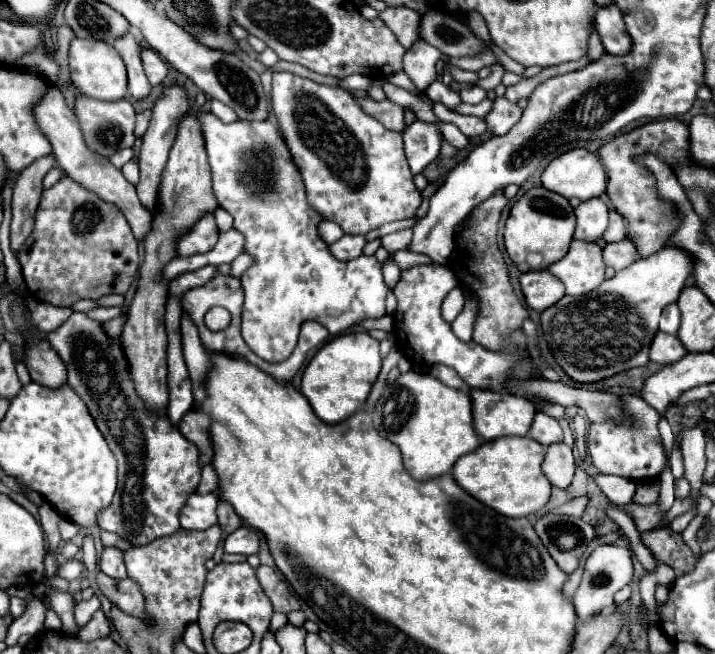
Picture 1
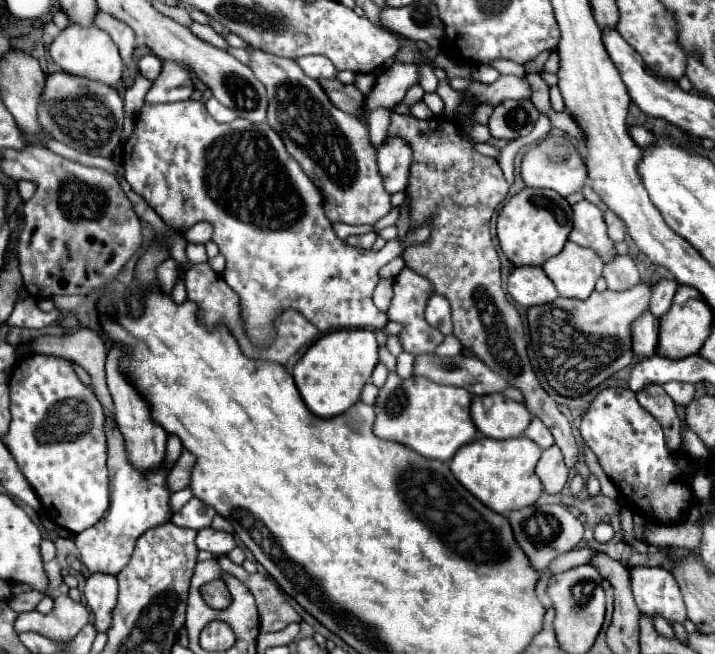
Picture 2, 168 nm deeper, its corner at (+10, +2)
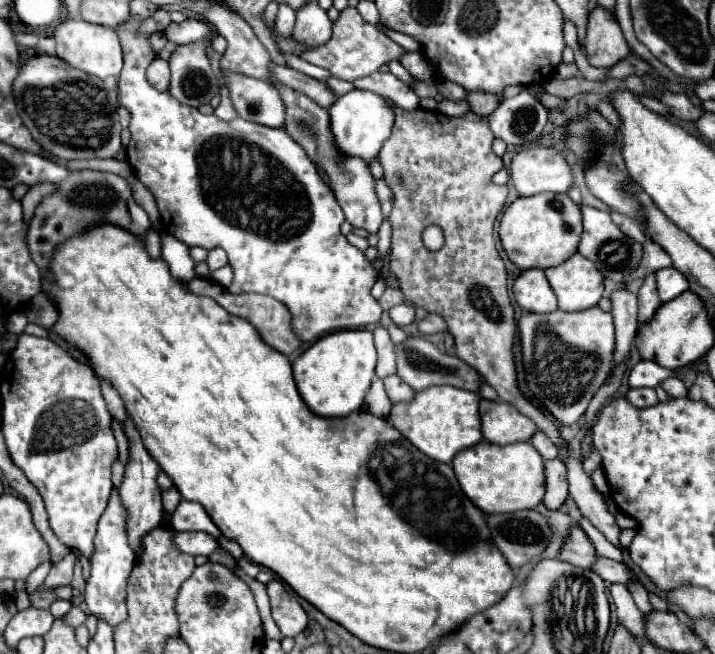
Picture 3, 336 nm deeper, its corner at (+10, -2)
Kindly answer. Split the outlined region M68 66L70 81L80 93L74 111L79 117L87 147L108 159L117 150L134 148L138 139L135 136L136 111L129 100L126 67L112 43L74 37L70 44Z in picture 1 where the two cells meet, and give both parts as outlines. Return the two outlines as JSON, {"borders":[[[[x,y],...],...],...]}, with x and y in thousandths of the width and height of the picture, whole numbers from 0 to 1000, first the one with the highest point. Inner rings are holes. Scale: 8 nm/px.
{"borders":[[[[103,57],[98,67],[95,101],[98,124],[108,133],[112,145],[144,154],[180,150],[176,102],[157,66]]],[[[110,145],[103,162],[105,176],[110,179],[119,220],[129,232],[137,232],[141,239],[148,239],[152,243],[164,229],[189,225],[193,213],[189,208],[190,170],[180,150],[144,154]]]]}

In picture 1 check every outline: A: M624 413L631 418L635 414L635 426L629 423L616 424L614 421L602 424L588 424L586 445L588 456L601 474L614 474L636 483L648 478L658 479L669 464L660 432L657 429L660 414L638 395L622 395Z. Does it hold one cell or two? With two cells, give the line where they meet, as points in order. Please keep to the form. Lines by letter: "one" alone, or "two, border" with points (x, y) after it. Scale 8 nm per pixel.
A: one

